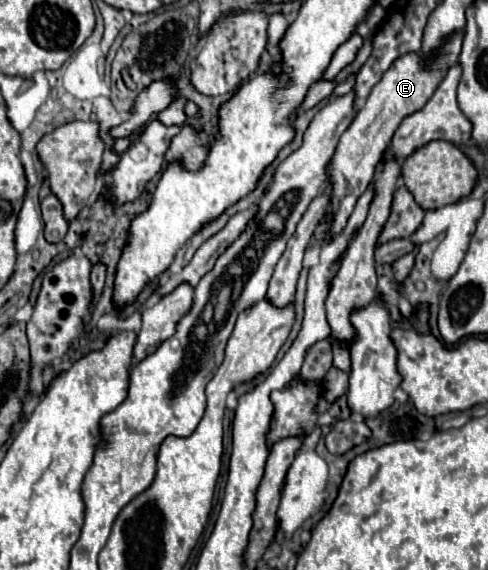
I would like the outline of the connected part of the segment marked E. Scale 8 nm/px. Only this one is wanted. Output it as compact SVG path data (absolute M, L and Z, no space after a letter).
M462 34L450 36L446 44L438 50L438 54L422 64L420 54L406 54L400 56L392 66L390 72L382 76L382 80L372 88L368 100L358 110L358 116L350 124L350 128L342 134L342 140L338 144L338 152L334 154L334 164L330 164L330 176L332 182L332 212L334 212L334 228L330 232L340 232L346 226L346 220L350 218L350 212L354 210L358 198L362 192L372 184L376 166L382 162L386 148L392 142L394 132L402 124L402 120L414 112L418 112L428 98L434 94L440 80L446 76L446 70L450 64L458 60L458 52L462 46Z

